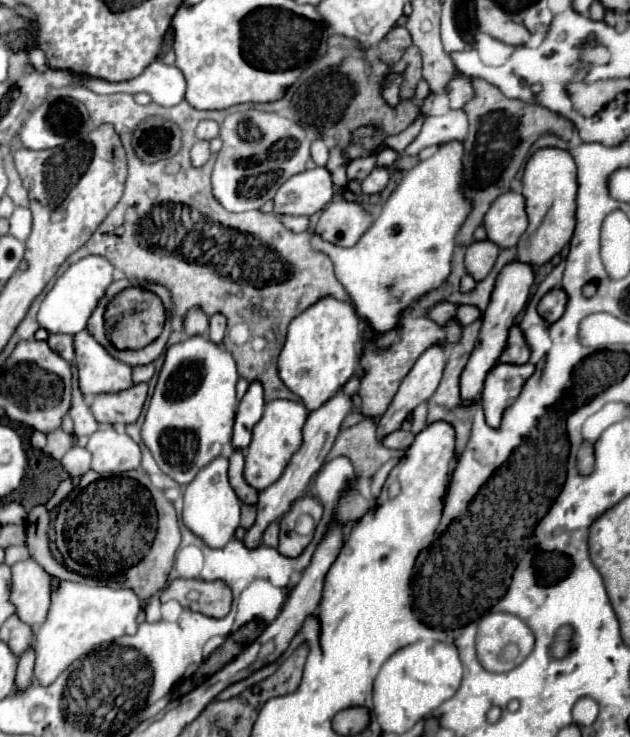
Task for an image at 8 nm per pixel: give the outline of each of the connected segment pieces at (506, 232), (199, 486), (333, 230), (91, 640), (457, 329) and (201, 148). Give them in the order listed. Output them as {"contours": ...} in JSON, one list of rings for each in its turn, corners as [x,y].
{"contours":[[[[506,192],[498,196],[484,216],[488,240],[492,240],[500,248],[514,248],[526,226],[528,218],[524,212],[524,196],[516,192]]],[[[216,458],[206,468],[202,468],[198,476],[186,486],[182,522],[188,530],[200,536],[208,548],[224,548],[240,524],[240,506],[240,498],[228,484],[228,460]]],[[[332,200],[322,212],[316,232],[322,240],[336,246],[352,246],[372,226],[372,212],[360,202]]],[[[60,582],[52,592],[52,604],[44,624],[36,630],[34,678],[40,686],[52,684],[74,660],[100,644],[136,632],[140,600],[132,590],[112,590],[108,586],[88,586],[84,582]]],[[[406,310],[406,316],[392,332],[376,336],[374,342],[366,342],[364,354],[360,358],[360,364],[366,370],[366,374],[360,380],[360,390],[358,390],[360,400],[362,400],[362,414],[364,416],[382,416],[388,410],[388,406],[392,404],[404,376],[410,372],[410,368],[414,366],[418,356],[436,342],[440,342],[440,344],[456,342],[460,338],[460,334],[462,334],[462,326],[458,320],[452,320],[448,326],[438,326],[428,316],[412,316],[412,310]]],[[[198,140],[198,142],[192,146],[190,156],[192,156],[192,166],[196,166],[196,168],[204,166],[204,164],[208,162],[208,158],[210,158],[210,148],[208,148],[208,142]]]]}

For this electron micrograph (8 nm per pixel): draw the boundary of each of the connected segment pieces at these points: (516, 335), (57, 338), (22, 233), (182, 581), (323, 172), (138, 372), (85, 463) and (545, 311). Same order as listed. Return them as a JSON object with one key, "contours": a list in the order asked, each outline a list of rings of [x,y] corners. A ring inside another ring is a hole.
{"contours":[[[[512,326],[510,336],[508,336],[508,344],[500,356],[500,362],[504,362],[504,364],[526,364],[528,356],[530,356],[530,348],[526,346],[522,330],[518,326]]],[[[50,334],[48,344],[54,352],[58,352],[64,360],[72,362],[74,360],[74,336],[60,336],[60,334]]],[[[16,208],[10,218],[10,234],[20,242],[26,242],[32,228],[32,214],[28,208]]],[[[176,578],[160,594],[160,602],[176,600],[184,608],[200,612],[212,618],[224,618],[232,606],[232,590],[222,580],[196,580],[196,578]]],[[[326,168],[300,172],[286,180],[274,196],[274,214],[310,216],[326,206],[334,196],[332,178]]],[[[154,364],[132,368],[132,378],[134,378],[136,384],[138,384],[138,382],[148,382],[152,376],[154,376]]],[[[72,446],[62,458],[62,466],[70,476],[82,476],[90,470],[90,452],[80,446]]],[[[556,288],[556,290],[548,292],[548,294],[540,300],[538,312],[540,312],[540,316],[542,316],[548,324],[552,324],[552,322],[556,322],[556,320],[564,314],[566,302],[568,302],[566,292],[564,292],[562,288]]]]}

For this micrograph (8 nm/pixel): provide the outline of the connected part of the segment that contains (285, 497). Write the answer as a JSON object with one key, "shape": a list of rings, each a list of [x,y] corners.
{"shape":[[[340,388],[332,398],[328,398],[318,410],[312,410],[308,414],[308,420],[304,424],[304,444],[302,448],[296,452],[296,456],[292,458],[292,462],[286,466],[284,474],[278,478],[278,482],[274,482],[270,488],[266,488],[264,492],[260,492],[260,498],[258,498],[258,516],[256,516],[256,522],[254,526],[246,532],[244,536],[244,546],[246,548],[258,548],[262,544],[262,534],[264,530],[272,524],[272,522],[278,522],[288,510],[290,506],[300,498],[304,496],[304,490],[306,486],[310,484],[310,480],[314,478],[314,474],[320,470],[320,466],[324,464],[324,458],[326,454],[330,452],[334,440],[336,440],[336,434],[342,426],[342,420],[350,414],[352,410],[352,394],[348,394],[344,388]]]}

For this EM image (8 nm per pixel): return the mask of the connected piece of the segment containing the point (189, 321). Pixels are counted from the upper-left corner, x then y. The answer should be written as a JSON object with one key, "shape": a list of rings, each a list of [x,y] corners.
{"shape":[[[198,308],[190,310],[184,318],[184,332],[188,336],[204,336],[208,332],[208,316]]]}

